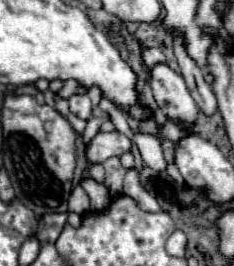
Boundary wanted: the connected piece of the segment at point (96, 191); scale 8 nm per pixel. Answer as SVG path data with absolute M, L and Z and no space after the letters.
M86 179L86 181L82 181L82 187L86 189L86 193L90 197L90 213L102 213L102 211L106 211L106 207L110 207L112 199L108 195L106 185L96 183L94 179Z

